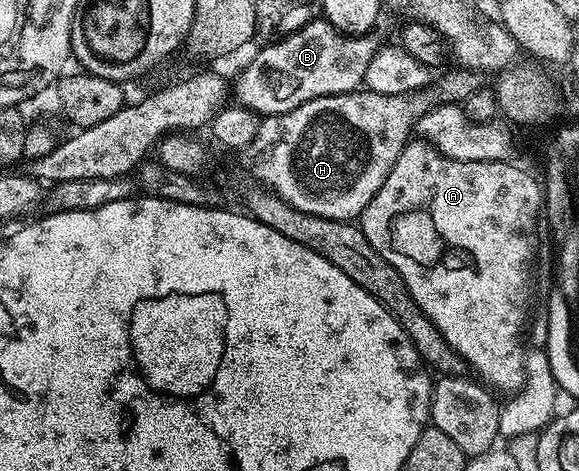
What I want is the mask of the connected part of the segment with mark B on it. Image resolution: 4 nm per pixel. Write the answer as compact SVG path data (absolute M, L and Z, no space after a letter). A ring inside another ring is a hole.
M324 18L313 19L254 56L240 74L236 86L234 83L238 103L261 116L277 115L317 97L358 91L364 85L369 62L381 47L378 41L369 39L373 38L339 32Z

